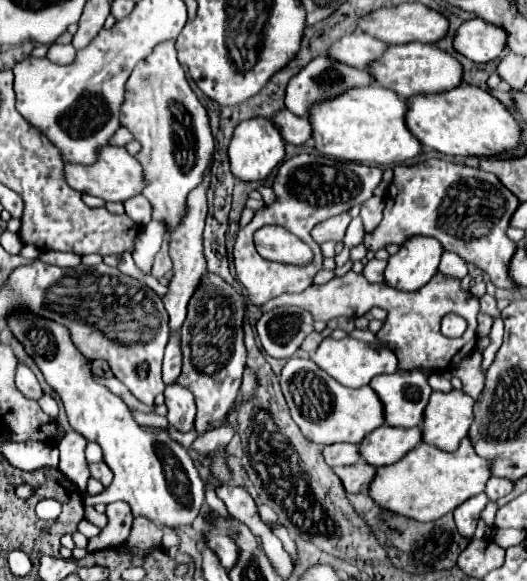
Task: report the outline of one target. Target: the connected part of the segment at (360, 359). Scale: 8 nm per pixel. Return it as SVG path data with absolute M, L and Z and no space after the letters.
M348 336L344 340L324 338L320 342L320 346L316 348L316 352L312 354L312 362L316 362L324 372L328 372L334 380L338 380L342 386L348 386L348 388L366 386L378 374L398 372L398 358L390 350L380 348L376 344L360 342L360 340L352 338L352 336Z

